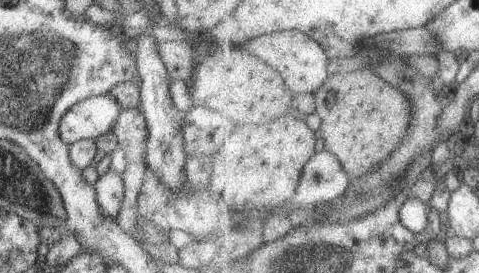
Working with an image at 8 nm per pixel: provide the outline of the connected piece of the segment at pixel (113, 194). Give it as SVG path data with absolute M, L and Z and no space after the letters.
M109 169L103 175L99 175L93 186L95 187L98 205L103 214L116 220L125 192L121 175Z

